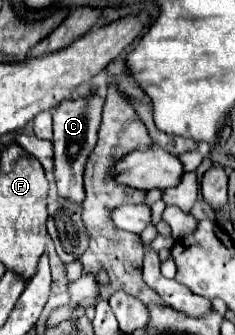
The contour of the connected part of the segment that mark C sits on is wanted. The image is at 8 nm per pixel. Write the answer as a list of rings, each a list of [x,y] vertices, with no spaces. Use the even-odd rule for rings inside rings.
[[[89,94],[87,98],[79,100],[65,100],[61,106],[53,112],[53,174],[57,182],[57,194],[59,198],[67,198],[71,202],[83,202],[83,168],[87,162],[87,156],[91,154],[91,148],[97,144],[97,130],[101,122],[101,108],[103,98],[99,94]]]

